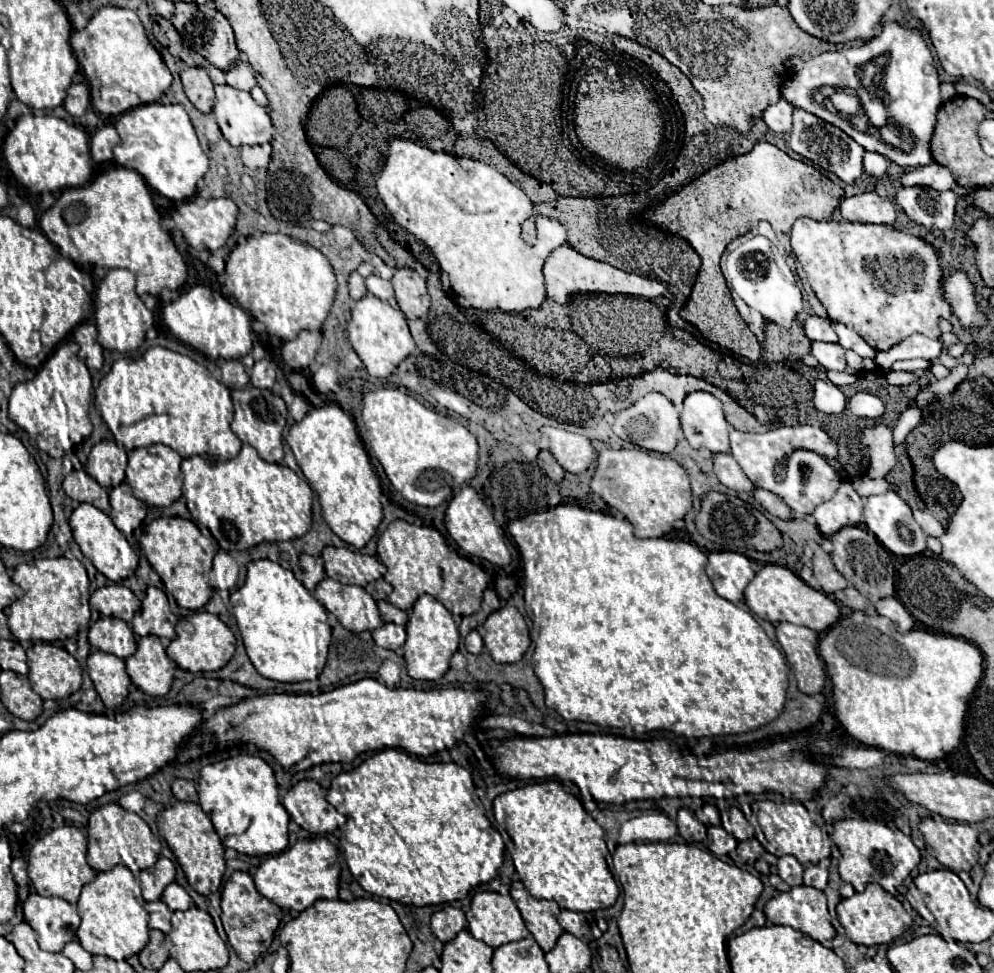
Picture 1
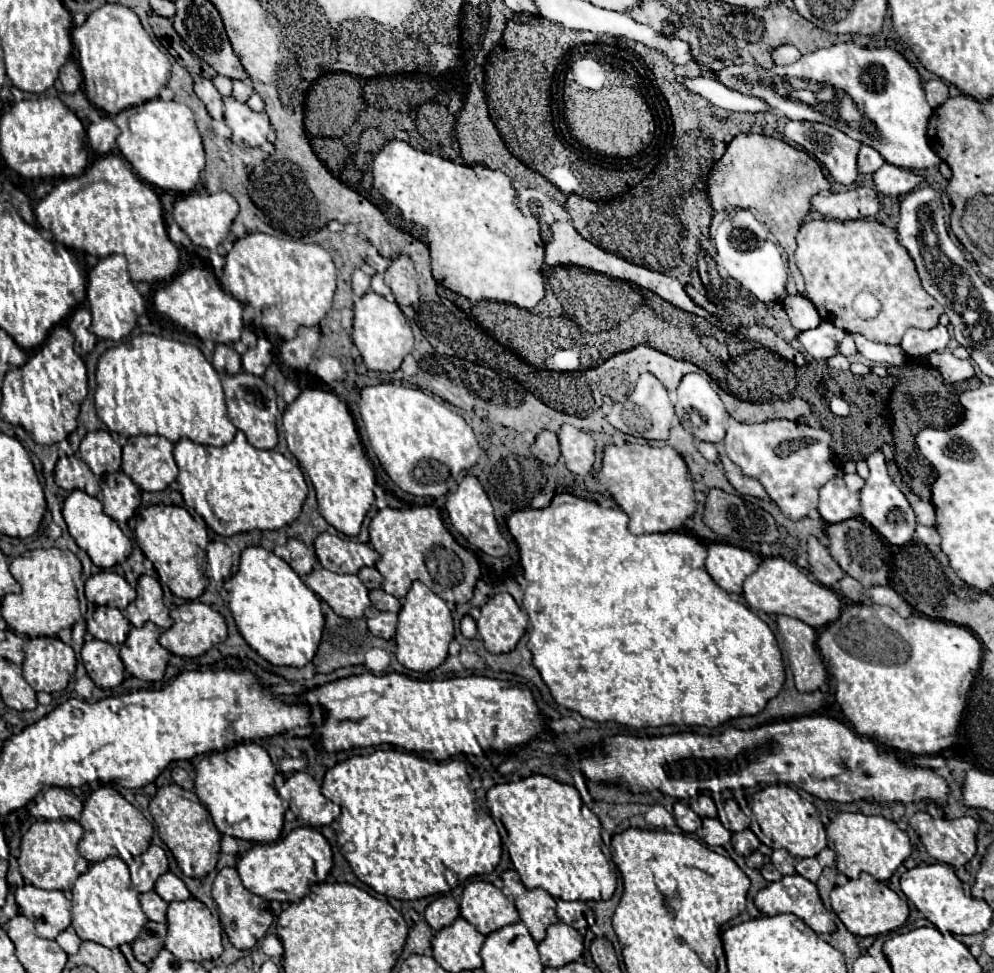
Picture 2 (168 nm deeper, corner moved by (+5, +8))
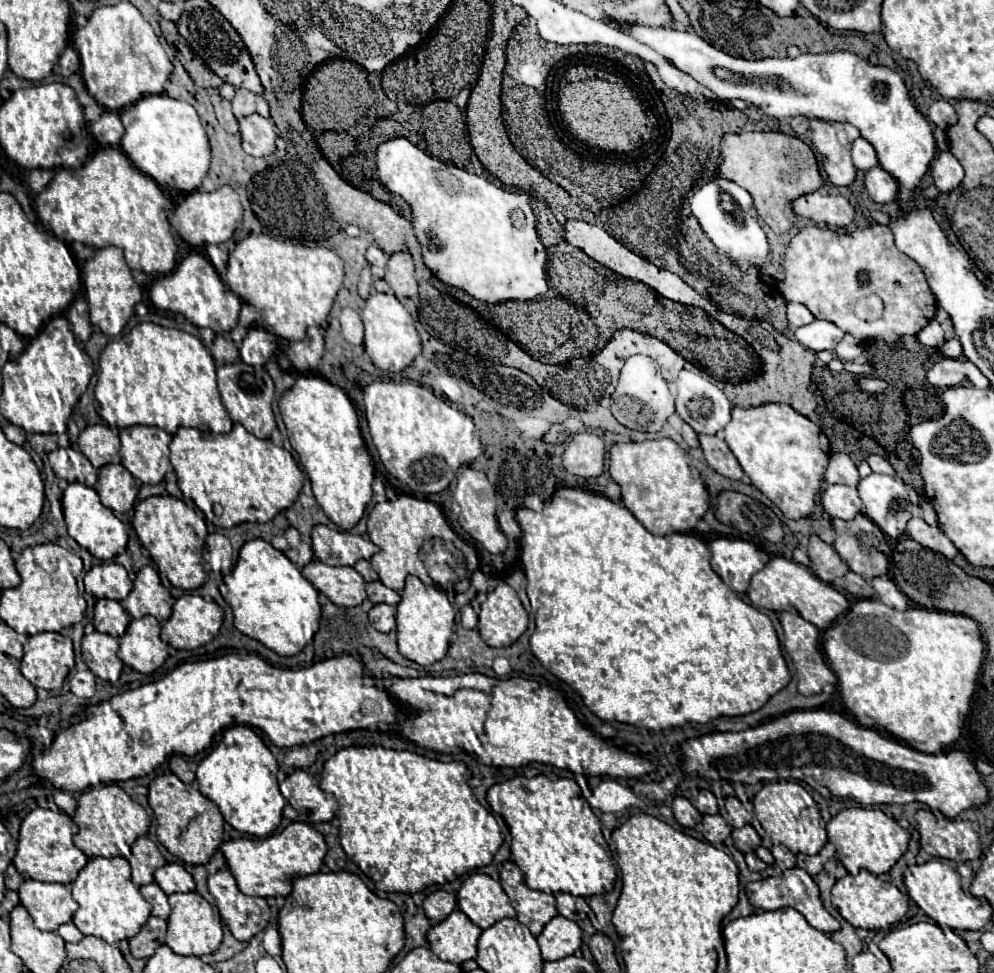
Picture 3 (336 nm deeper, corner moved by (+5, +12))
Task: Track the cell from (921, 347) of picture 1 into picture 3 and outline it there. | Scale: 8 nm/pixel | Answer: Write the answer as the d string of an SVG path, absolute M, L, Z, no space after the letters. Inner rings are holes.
M930 321L920 333L918 333L918 341L924 345L924 347L940 347L944 343L944 331L940 327L938 321Z

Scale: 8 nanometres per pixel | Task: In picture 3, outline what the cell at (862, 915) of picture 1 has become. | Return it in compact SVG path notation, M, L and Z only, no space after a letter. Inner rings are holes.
M860 869L858 875L846 875L836 881L832 887L832 905L850 925L860 929L888 929L908 911L908 899L896 889L896 885L880 881L866 869Z

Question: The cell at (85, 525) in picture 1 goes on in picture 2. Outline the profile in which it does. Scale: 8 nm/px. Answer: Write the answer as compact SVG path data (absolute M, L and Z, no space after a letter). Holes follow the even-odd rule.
M74 489L74 491L68 495L68 499L64 501L62 515L64 515L64 521L66 521L66 525L68 525L70 535L74 537L76 545L90 555L90 559L92 559L94 565L98 565L98 567L102 567L102 569L110 569L110 567L114 567L116 563L126 561L128 555L132 553L132 543L130 543L130 539L120 531L118 523L104 513L102 503L100 503L96 497L90 497L88 493L84 493L84 491L80 491L80 489Z

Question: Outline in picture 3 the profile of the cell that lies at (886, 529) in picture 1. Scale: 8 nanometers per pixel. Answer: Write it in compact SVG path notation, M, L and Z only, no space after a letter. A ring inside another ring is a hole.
M872 473L866 479L860 479L858 493L866 507L866 517L892 539L904 535L906 523L914 515L914 507L902 479Z

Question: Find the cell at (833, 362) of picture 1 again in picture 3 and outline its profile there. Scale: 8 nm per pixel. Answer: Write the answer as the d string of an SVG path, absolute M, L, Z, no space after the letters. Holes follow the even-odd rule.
M812 321L810 325L804 325L800 329L794 331L796 341L800 341L802 345L806 345L812 351L834 351L834 347L838 345L838 341L844 337L844 331L840 327L836 327L830 321Z

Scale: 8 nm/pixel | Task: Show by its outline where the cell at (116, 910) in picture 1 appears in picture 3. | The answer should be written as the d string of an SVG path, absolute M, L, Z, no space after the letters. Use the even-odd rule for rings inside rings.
M94 857L88 859L84 869L78 873L78 879L72 885L72 897L78 903L78 911L74 913L74 925L84 933L106 943L118 943L122 939L132 939L150 917L150 903L142 897L140 889L136 889L130 881L130 865L124 857Z

